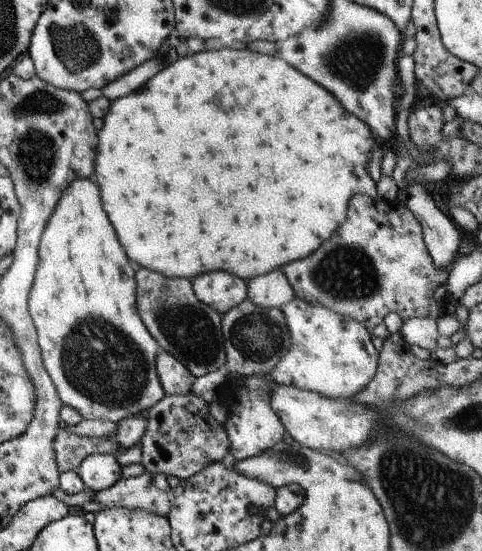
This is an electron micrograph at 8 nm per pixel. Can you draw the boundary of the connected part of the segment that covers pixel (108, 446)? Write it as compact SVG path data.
M61 429L54 436L52 447L60 473L75 471L79 463L92 454L116 456L121 453L118 452L120 444L113 434L110 437L84 437Z

